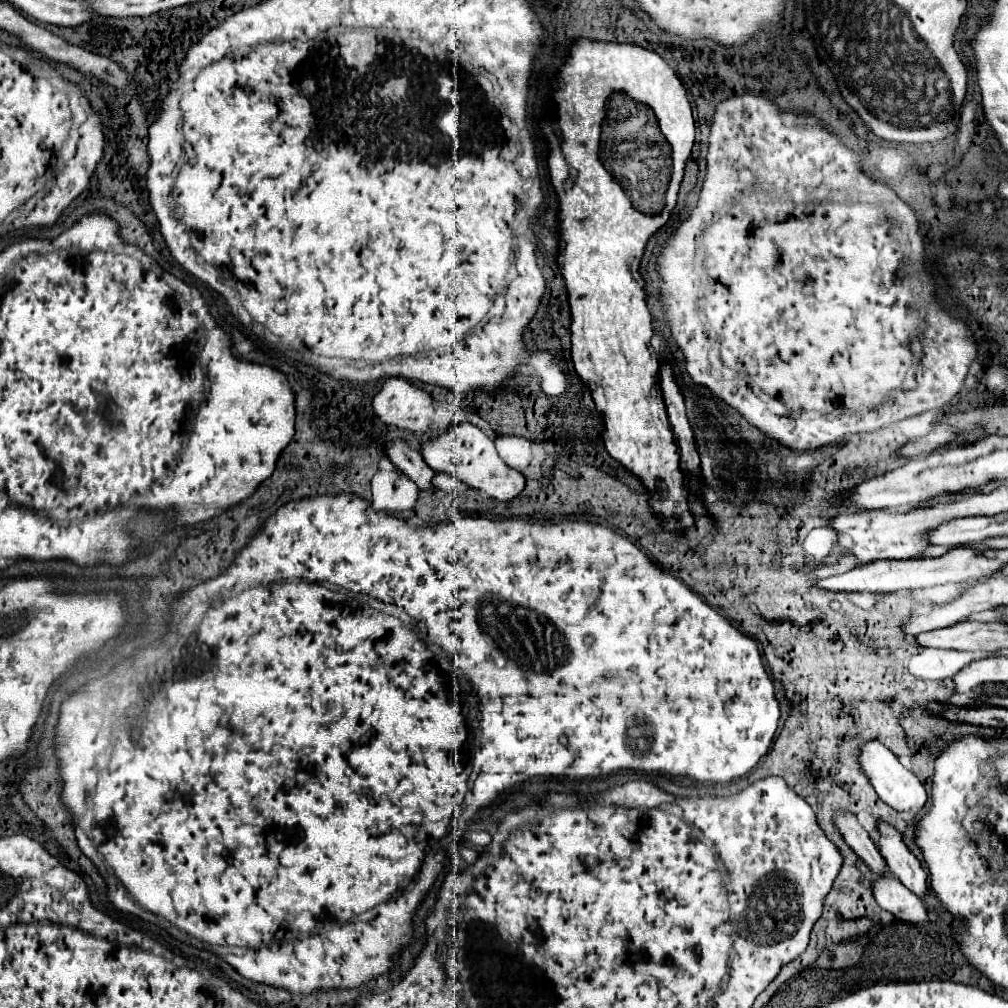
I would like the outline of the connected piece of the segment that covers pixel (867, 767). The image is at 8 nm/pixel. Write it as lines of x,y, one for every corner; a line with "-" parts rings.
872,739
872,741
864,743
864,745
860,745
858,763
862,765
862,771
870,779
870,785
876,789
880,799
886,801
890,807
894,807
896,811
910,811
910,809
920,811
924,807
924,801
928,801
928,795
926,795
922,783
916,779
916,775
912,771
908,771
898,761
898,757
890,749
886,749
880,741

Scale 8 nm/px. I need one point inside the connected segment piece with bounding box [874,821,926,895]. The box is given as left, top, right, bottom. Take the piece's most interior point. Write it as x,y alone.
900,860

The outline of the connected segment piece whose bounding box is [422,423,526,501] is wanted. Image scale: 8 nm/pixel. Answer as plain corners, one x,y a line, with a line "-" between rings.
470,423
454,425
454,427
450,427
450,431
446,435
442,435
434,441
426,441
422,445
422,457
434,471
448,473
456,481
462,481
468,487
480,489
496,501
514,501
526,487
526,477
520,471
508,467
496,453
494,441

